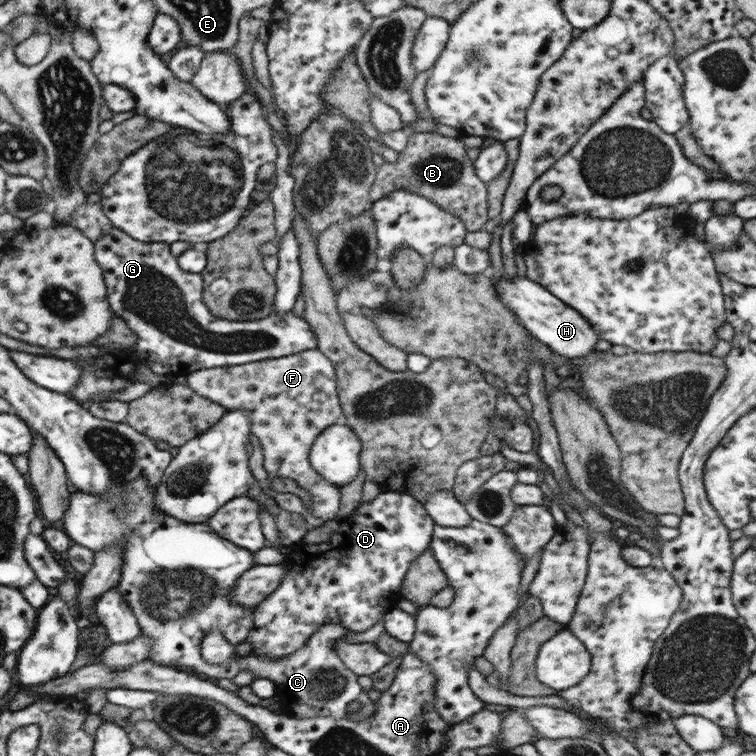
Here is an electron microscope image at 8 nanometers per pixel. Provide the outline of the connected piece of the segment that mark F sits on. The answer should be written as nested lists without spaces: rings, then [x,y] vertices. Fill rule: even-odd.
[[[317,348],[314,350],[306,350],[304,352],[294,353],[290,356],[281,356],[278,359],[266,359],[259,360],[257,362],[247,363],[235,365],[234,367],[217,367],[217,368],[206,368],[200,371],[192,372],[187,376],[188,387],[192,389],[194,392],[204,396],[208,400],[212,402],[218,403],[222,405],[224,408],[233,409],[233,410],[246,410],[248,412],[248,416],[250,416],[250,430],[256,438],[258,438],[258,442],[260,442],[260,446],[262,446],[262,454],[264,455],[264,468],[266,472],[270,476],[283,476],[284,478],[290,478],[290,480],[294,480],[296,484],[302,488],[302,490],[306,490],[308,494],[310,494],[310,508],[308,508],[308,512],[314,516],[314,518],[322,518],[324,521],[333,520],[334,516],[338,510],[340,510],[340,488],[337,485],[330,483],[327,481],[312,467],[312,463],[310,463],[310,459],[308,459],[308,454],[310,454],[310,448],[312,448],[312,444],[314,444],[314,440],[318,438],[318,434],[322,432],[322,430],[326,430],[332,424],[336,424],[342,422],[342,405],[340,405],[340,399],[338,399],[338,389],[336,382],[336,374],[334,369],[334,364],[331,363],[331,360],[322,354],[320,350]]]

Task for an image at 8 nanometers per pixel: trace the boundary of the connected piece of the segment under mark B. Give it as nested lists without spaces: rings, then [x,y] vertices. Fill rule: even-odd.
[[[435,132],[410,133],[406,149],[399,153],[397,162],[382,164],[371,186],[370,201],[384,198],[400,189],[422,195],[448,213],[458,216],[467,232],[484,230],[488,219],[488,191],[475,172],[460,138],[442,136]]]

